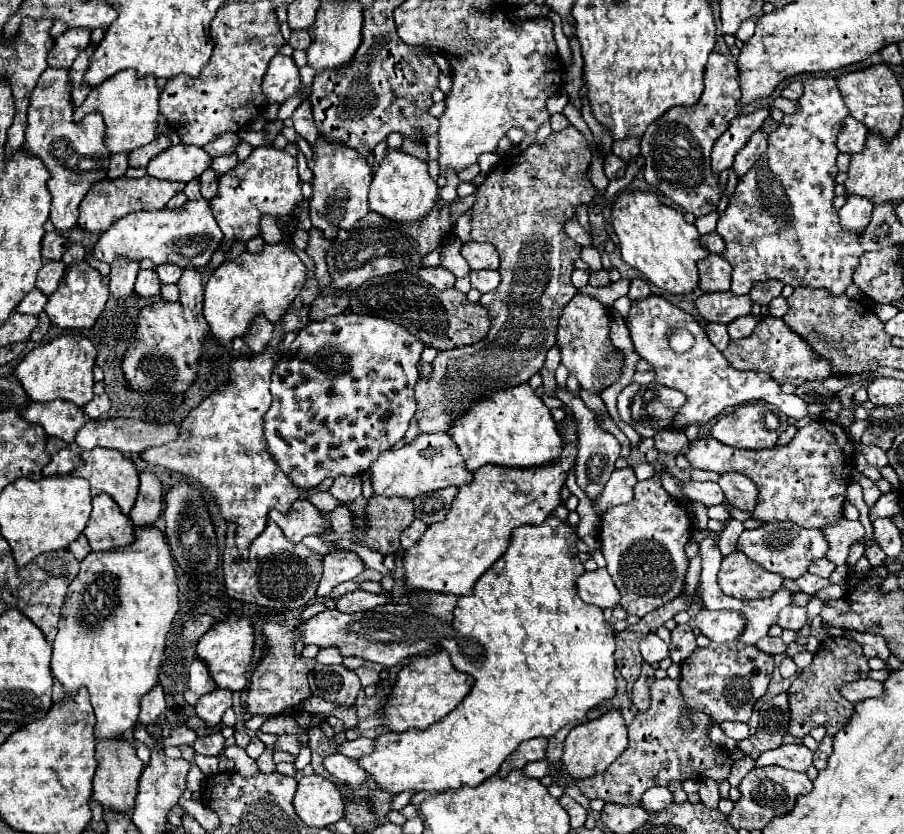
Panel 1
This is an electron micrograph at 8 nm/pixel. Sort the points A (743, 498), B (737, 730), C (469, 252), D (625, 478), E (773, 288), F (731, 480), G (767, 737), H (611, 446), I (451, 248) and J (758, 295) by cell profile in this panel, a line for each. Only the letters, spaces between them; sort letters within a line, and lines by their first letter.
A F
B
C
D
E J
G
H
I

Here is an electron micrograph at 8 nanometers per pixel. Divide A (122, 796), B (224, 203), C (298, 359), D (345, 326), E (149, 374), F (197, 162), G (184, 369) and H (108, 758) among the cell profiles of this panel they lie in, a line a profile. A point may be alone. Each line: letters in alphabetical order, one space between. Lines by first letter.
A H
B
C D
E G
F

